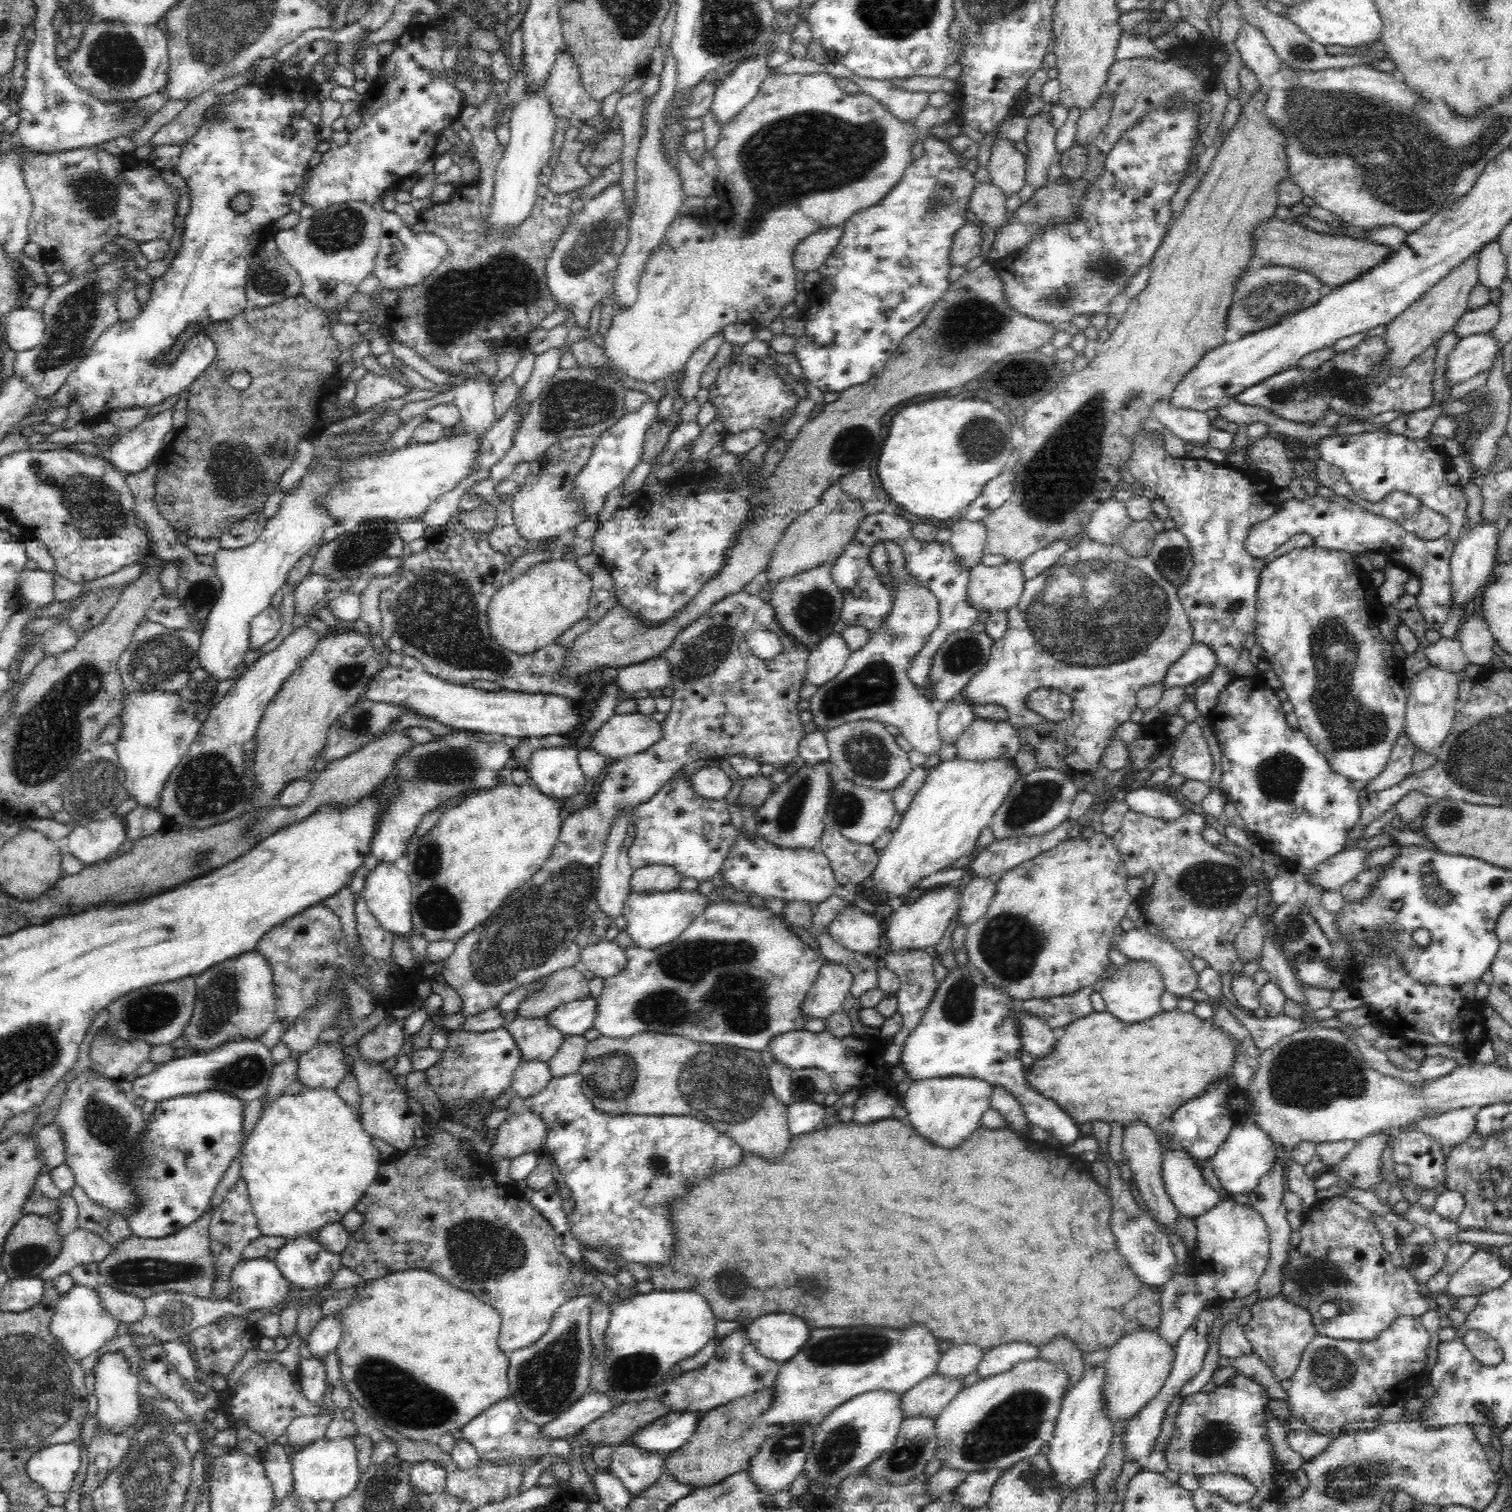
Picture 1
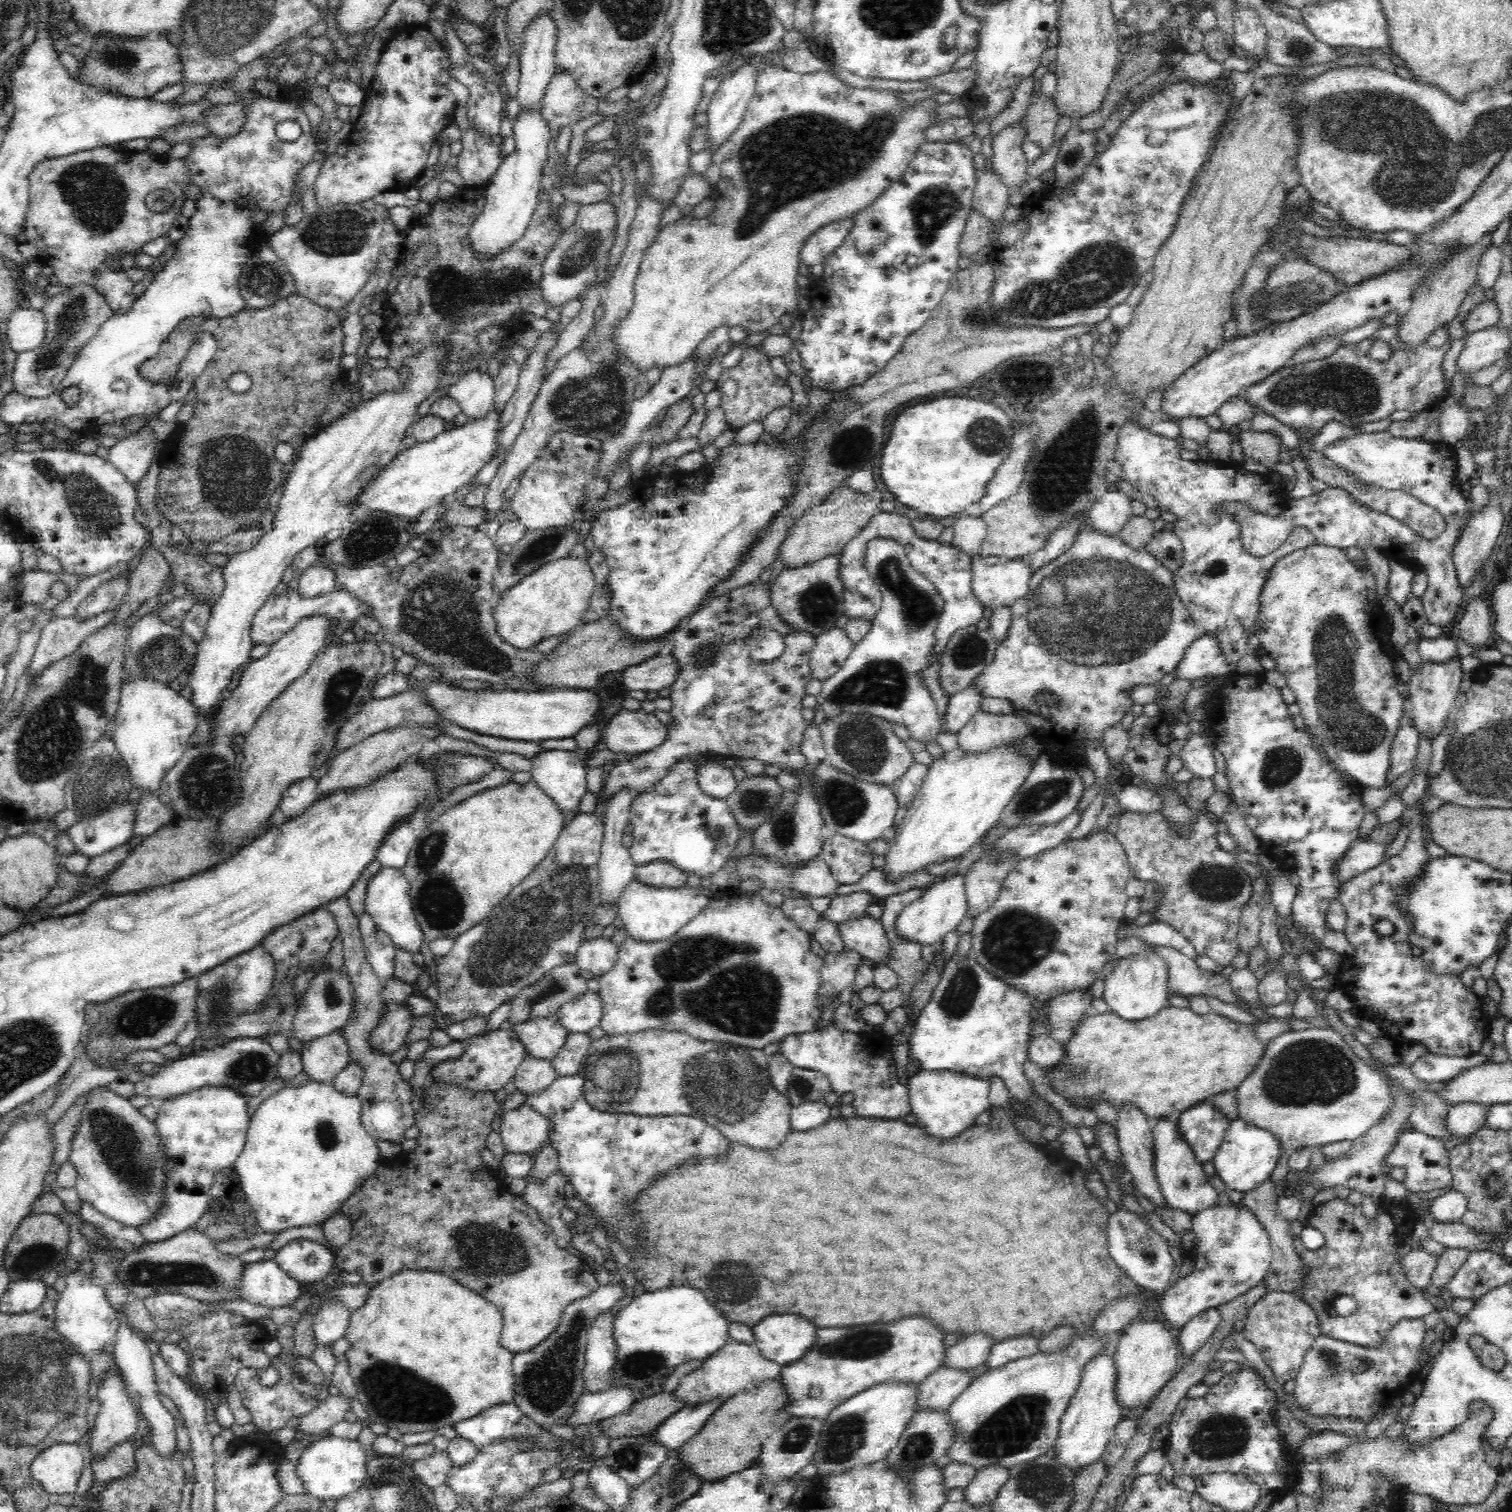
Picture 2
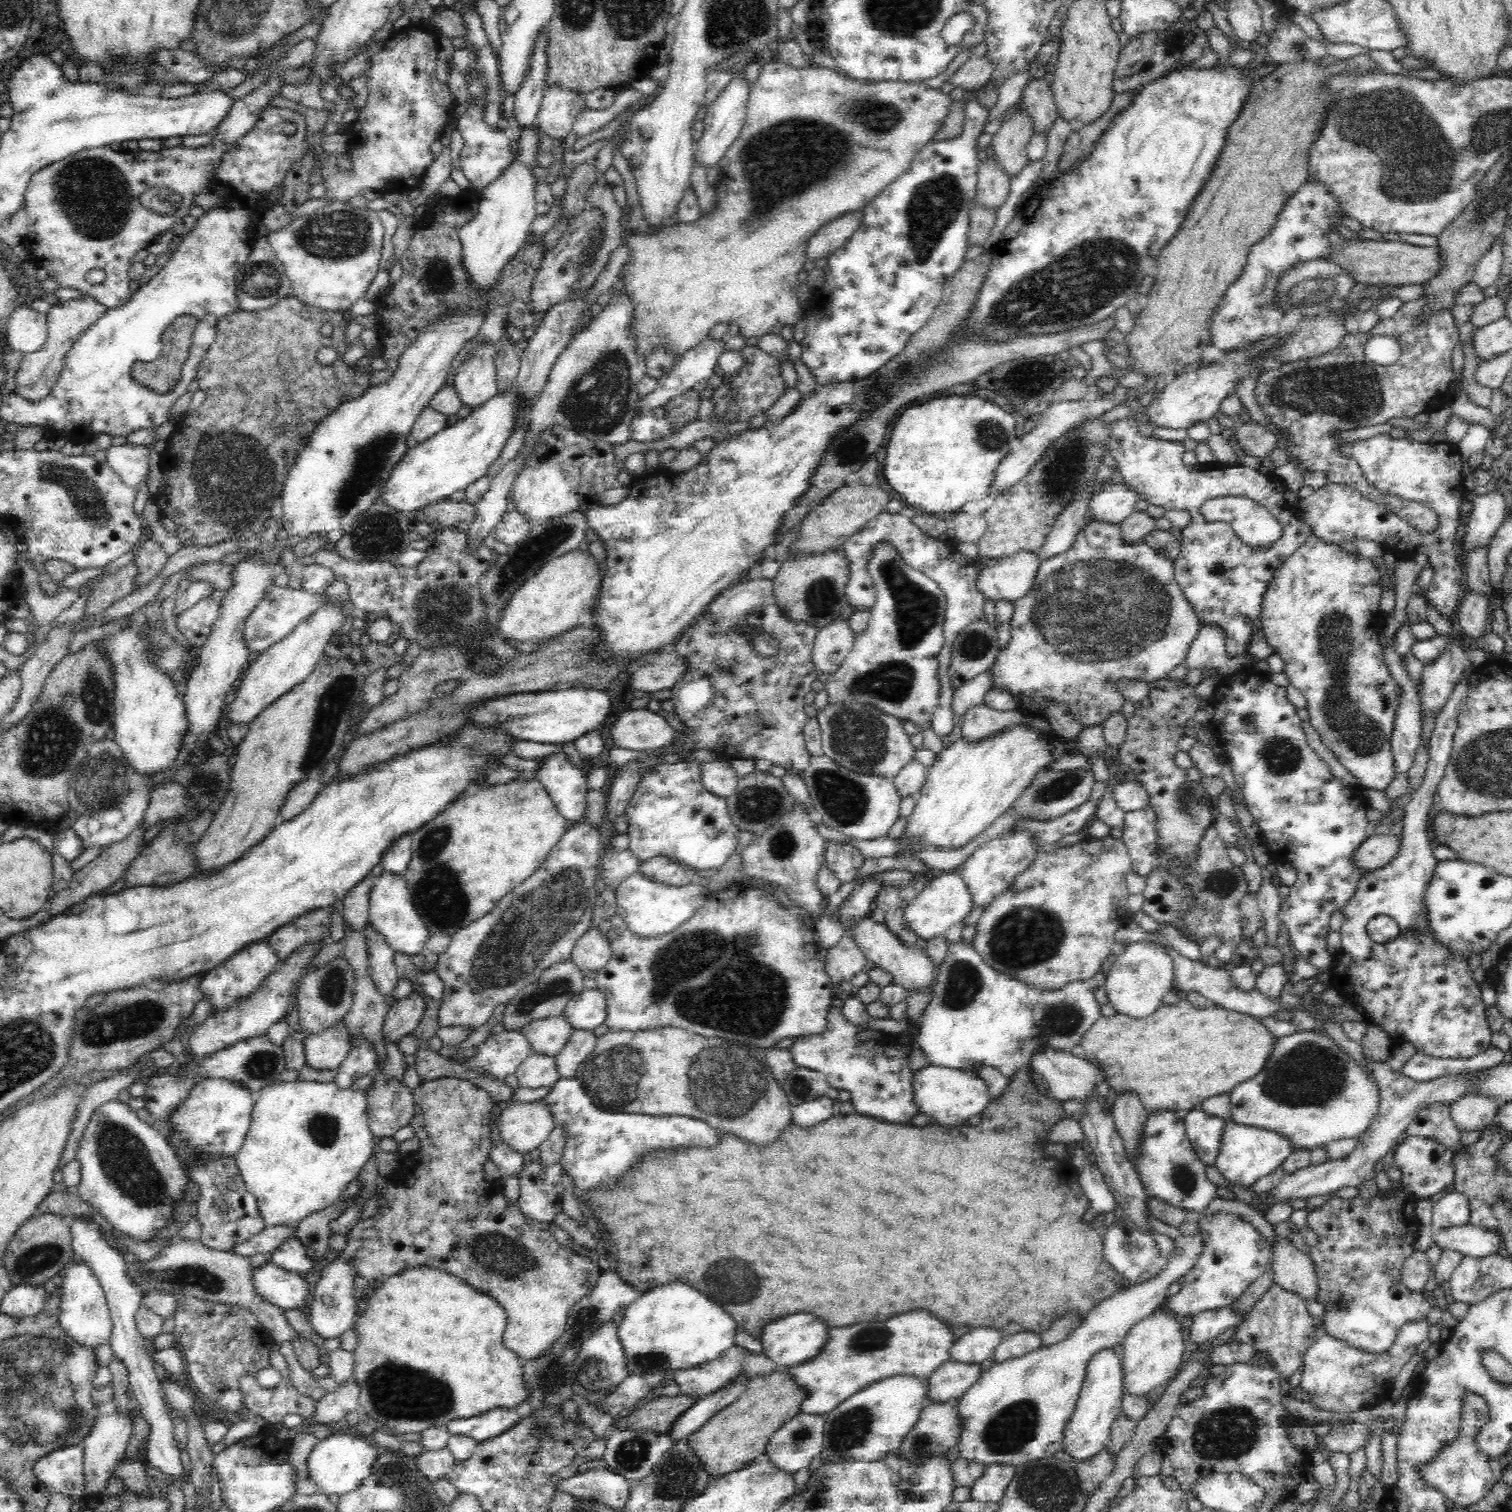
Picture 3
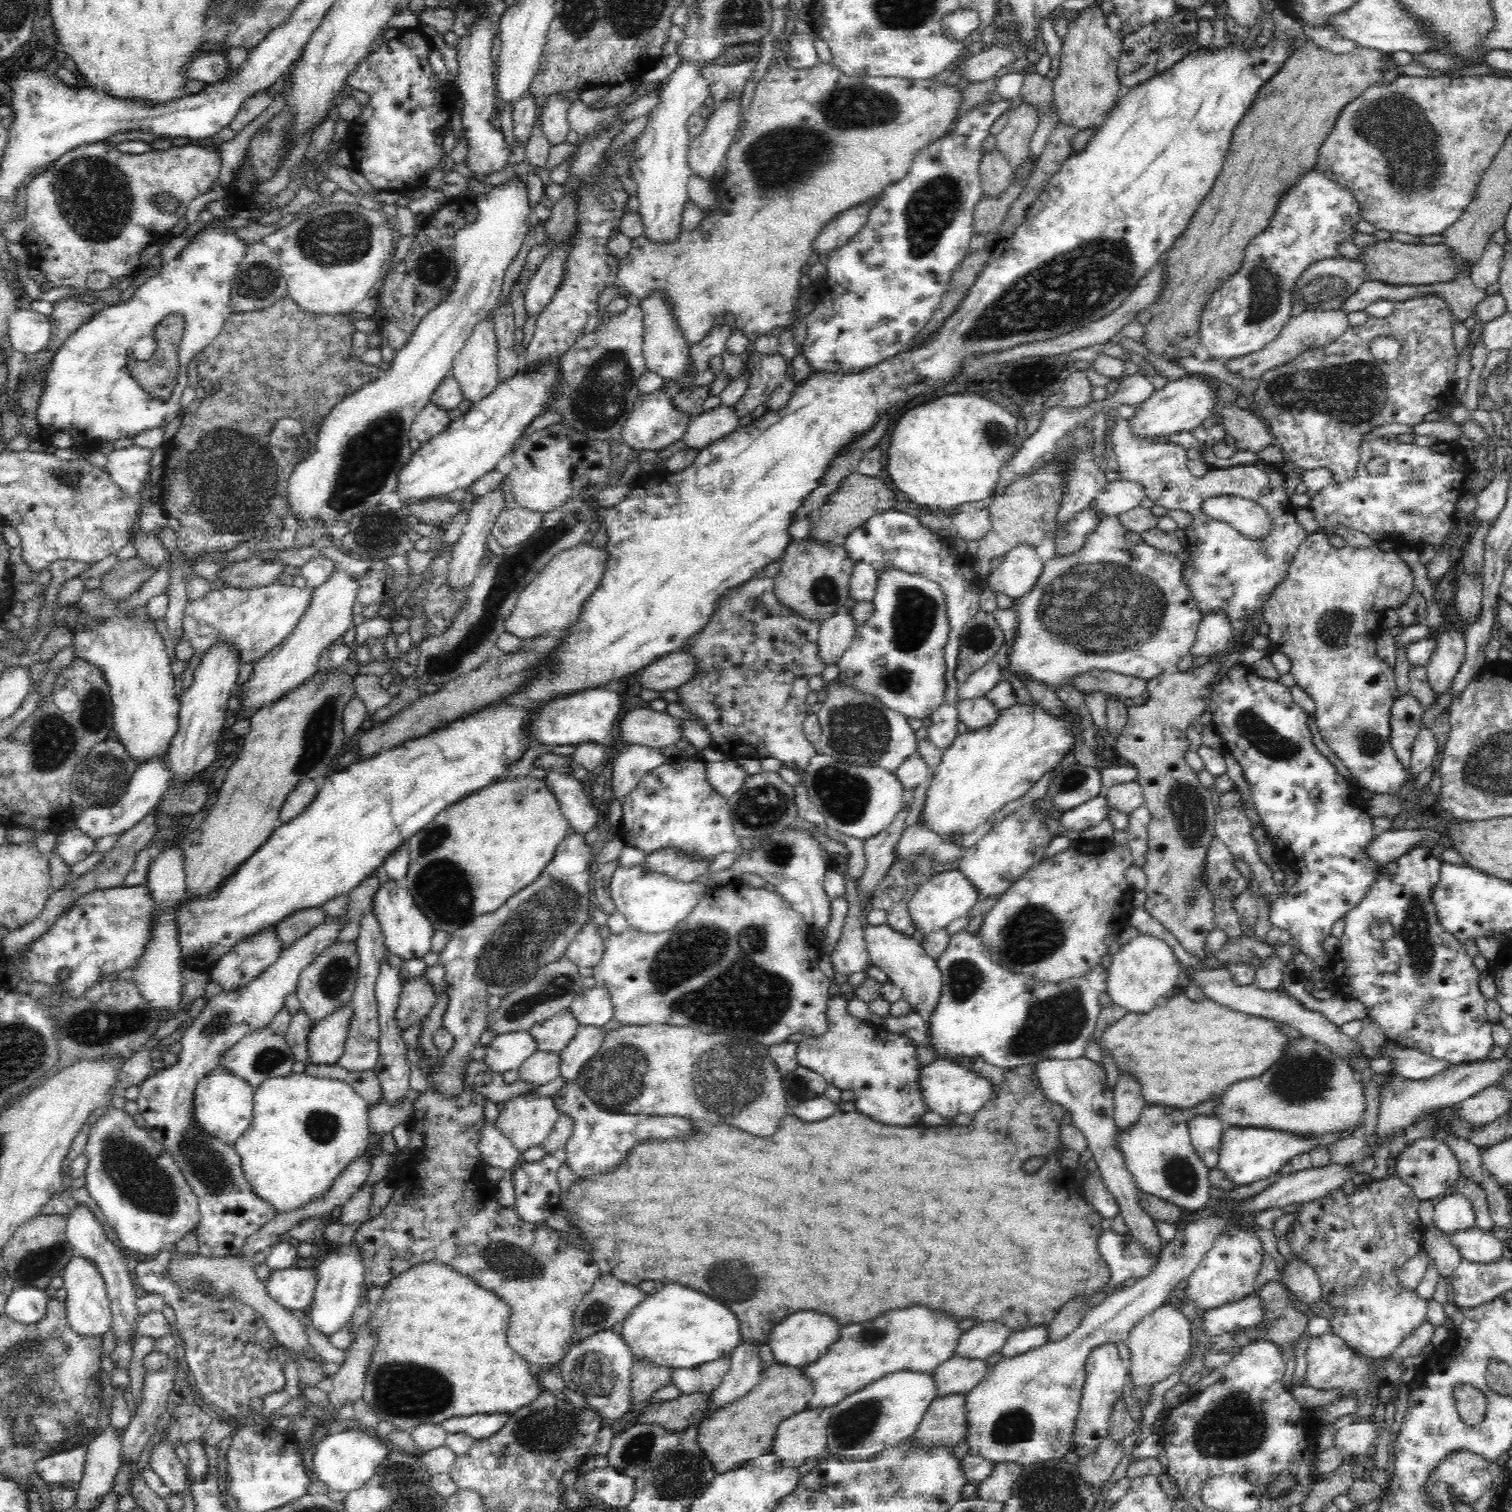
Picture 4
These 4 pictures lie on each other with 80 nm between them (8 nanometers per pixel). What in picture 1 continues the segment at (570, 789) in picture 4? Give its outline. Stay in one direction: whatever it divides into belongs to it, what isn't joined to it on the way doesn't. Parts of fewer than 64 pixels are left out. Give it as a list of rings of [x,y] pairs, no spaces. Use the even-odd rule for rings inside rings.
[[[535,747],[527,762],[529,766],[529,776],[534,780],[535,787],[546,796],[552,798],[568,798],[568,796],[580,793],[585,780],[583,769],[580,768],[577,756],[578,751],[576,751],[576,747]]]

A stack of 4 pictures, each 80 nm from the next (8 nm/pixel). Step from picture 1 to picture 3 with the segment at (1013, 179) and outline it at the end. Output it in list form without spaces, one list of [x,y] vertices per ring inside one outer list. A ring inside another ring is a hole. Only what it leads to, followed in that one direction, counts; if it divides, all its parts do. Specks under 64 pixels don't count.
[[[1023,108],[1004,121],[998,132],[992,135],[994,159],[999,161],[1009,177],[1017,176],[1029,162],[1026,156],[1026,144],[1033,134],[1032,121]]]

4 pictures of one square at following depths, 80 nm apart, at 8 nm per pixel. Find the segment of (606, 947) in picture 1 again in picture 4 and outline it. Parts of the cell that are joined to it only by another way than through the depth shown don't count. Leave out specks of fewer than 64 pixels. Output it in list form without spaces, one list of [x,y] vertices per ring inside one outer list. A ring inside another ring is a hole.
[[[590,921],[577,932],[568,946],[568,957],[579,968],[594,968],[604,956],[604,940],[598,933],[597,925]]]

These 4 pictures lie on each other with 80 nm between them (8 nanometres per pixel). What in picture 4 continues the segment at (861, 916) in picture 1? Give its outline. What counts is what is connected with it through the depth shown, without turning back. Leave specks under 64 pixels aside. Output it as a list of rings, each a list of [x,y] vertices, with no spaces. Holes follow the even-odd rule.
[[[886,923],[878,924],[878,926],[867,924],[864,932],[862,932],[862,937],[864,937],[864,941],[866,942],[870,965],[880,967],[887,974],[889,981],[900,988],[903,999],[909,1004],[912,1010],[917,1010],[916,1014],[920,1015],[924,1020],[928,1020],[932,1008],[934,1008],[936,1002],[938,1002],[940,988],[942,988],[941,972],[937,967],[937,960],[932,959],[928,952],[923,949],[923,946],[912,937],[907,937],[892,929],[892,927]]]

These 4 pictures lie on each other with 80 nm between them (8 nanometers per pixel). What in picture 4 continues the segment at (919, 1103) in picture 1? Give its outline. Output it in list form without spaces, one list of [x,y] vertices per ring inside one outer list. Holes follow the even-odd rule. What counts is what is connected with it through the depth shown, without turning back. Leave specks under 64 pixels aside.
[[[936,1059],[921,1067],[918,1085],[926,1110],[937,1112],[942,1118],[949,1118],[952,1122],[960,1114],[976,1114],[991,1099],[994,1090],[991,1083],[978,1073],[944,1059]]]

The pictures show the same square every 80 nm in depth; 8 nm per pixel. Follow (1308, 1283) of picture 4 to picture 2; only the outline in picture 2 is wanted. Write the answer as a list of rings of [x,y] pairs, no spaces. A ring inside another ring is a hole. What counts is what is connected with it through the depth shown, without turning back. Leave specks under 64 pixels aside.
[[[1271,1176],[1264,1180],[1258,1188],[1253,1191],[1243,1193],[1242,1203],[1246,1205],[1260,1221],[1260,1224],[1266,1229],[1271,1242],[1271,1251],[1273,1254],[1270,1266],[1262,1279],[1262,1286],[1270,1292],[1292,1293],[1294,1289],[1300,1289],[1303,1286],[1304,1267],[1300,1265],[1300,1257],[1294,1251],[1293,1238],[1297,1235],[1295,1225],[1286,1220],[1277,1212],[1277,1204],[1280,1196],[1278,1195],[1278,1182],[1274,1182]]]

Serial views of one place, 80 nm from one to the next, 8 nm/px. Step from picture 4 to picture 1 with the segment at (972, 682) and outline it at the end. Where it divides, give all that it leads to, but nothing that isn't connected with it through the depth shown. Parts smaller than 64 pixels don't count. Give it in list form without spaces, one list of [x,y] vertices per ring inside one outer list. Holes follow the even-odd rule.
[[[952,699],[951,703],[943,705],[943,709],[939,709],[937,722],[940,740],[956,746],[960,736],[973,723],[972,710],[972,705],[968,701],[958,701],[958,699]]]

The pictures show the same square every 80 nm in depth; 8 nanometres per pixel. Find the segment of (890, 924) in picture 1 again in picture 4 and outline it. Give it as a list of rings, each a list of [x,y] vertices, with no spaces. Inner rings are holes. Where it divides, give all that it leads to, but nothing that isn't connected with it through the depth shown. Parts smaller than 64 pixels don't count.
[[[958,869],[936,874],[914,893],[908,904],[908,914],[916,930],[928,936],[934,931],[946,929],[956,918],[967,916],[970,908],[979,900],[976,891],[975,886]]]

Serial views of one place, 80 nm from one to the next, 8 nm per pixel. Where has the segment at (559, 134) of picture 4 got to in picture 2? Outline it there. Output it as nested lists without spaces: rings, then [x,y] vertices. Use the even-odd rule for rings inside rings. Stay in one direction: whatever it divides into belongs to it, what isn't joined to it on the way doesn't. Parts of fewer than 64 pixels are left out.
[[[564,70],[554,71],[541,100],[543,117],[550,130],[577,123],[598,113],[599,99],[586,94]]]

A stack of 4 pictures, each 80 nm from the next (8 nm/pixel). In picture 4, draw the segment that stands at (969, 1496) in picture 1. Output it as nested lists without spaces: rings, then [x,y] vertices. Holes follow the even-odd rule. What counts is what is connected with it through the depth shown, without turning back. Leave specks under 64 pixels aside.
[[[1013,1462],[992,1464],[990,1474],[976,1484],[976,1497],[997,1503],[1006,1502],[1020,1472],[1022,1466]]]

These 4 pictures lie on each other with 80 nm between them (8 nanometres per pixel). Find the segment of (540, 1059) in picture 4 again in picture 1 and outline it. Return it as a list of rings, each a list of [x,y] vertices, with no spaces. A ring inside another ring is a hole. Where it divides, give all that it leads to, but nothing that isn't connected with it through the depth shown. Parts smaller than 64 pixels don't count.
[[[522,1061],[514,1071],[510,1089],[520,1098],[528,1098],[542,1091],[552,1080],[547,1063]]]

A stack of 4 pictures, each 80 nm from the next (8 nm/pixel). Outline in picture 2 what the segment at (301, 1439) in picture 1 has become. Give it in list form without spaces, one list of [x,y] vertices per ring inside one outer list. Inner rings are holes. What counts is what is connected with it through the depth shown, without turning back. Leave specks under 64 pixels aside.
[[[332,1395],[307,1415],[298,1416],[296,1433],[304,1436],[317,1436],[327,1432],[334,1424],[344,1421],[344,1414],[350,1409],[348,1397]]]

